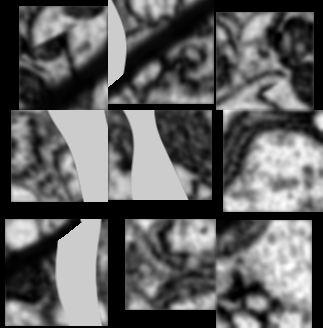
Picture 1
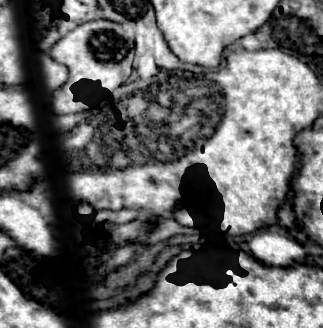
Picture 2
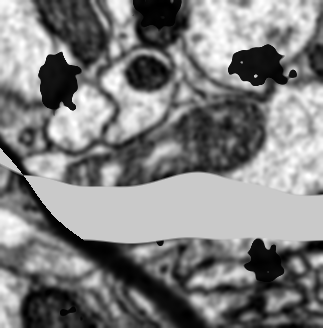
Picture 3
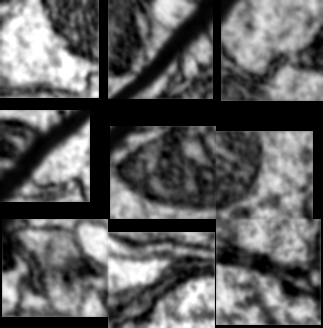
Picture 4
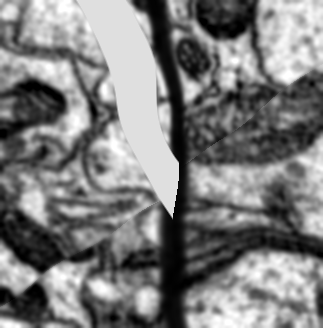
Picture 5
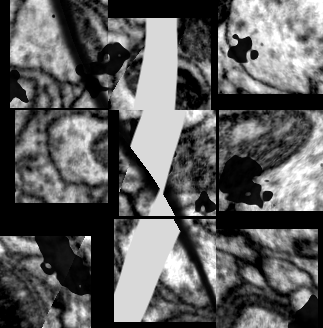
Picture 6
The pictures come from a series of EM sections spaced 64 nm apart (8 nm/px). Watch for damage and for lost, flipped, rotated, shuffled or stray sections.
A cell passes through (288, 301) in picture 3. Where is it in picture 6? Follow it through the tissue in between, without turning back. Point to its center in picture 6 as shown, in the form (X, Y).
(280, 276)

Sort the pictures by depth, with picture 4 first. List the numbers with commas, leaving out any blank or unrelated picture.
4, 5, 2, 1, 6, 3

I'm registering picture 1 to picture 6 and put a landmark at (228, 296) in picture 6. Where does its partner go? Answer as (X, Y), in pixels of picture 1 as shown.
(243, 135)

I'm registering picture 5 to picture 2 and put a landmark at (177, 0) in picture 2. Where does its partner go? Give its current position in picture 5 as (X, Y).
(283, 22)

